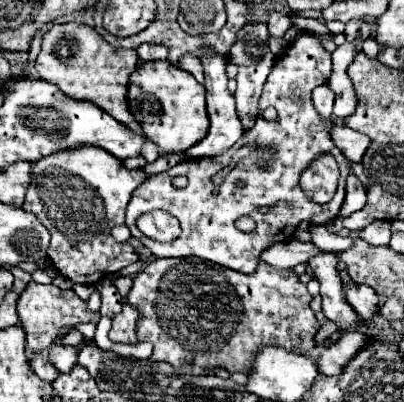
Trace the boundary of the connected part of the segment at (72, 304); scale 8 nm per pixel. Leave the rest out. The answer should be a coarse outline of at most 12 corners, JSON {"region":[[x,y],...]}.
{"region":[[38,282],[18,298],[28,348],[48,350],[82,322],[98,324],[72,290]]}

